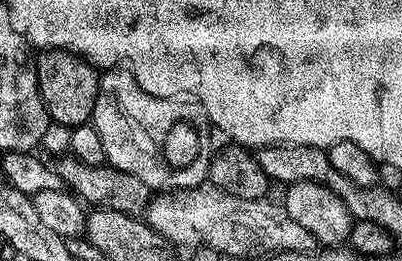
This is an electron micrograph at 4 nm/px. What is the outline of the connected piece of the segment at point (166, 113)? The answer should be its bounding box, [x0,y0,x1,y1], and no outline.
[92,66,212,190]

